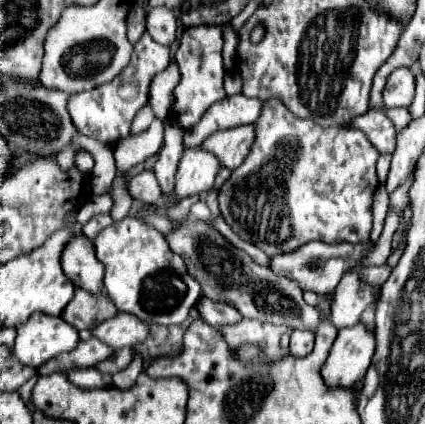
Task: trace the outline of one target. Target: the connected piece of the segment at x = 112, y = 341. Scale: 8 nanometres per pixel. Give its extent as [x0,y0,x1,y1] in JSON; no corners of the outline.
[90,312,148,350]

